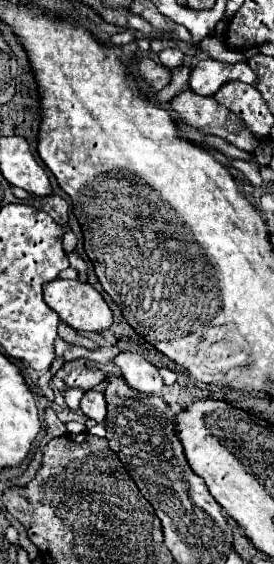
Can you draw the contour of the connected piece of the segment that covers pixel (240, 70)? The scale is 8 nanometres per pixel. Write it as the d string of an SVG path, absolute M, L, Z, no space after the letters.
M202 58L190 70L190 88L200 96L214 96L214 92L218 92L218 88L228 80L250 82L252 86L258 84L256 74L246 62L232 66L216 62L212 58Z

